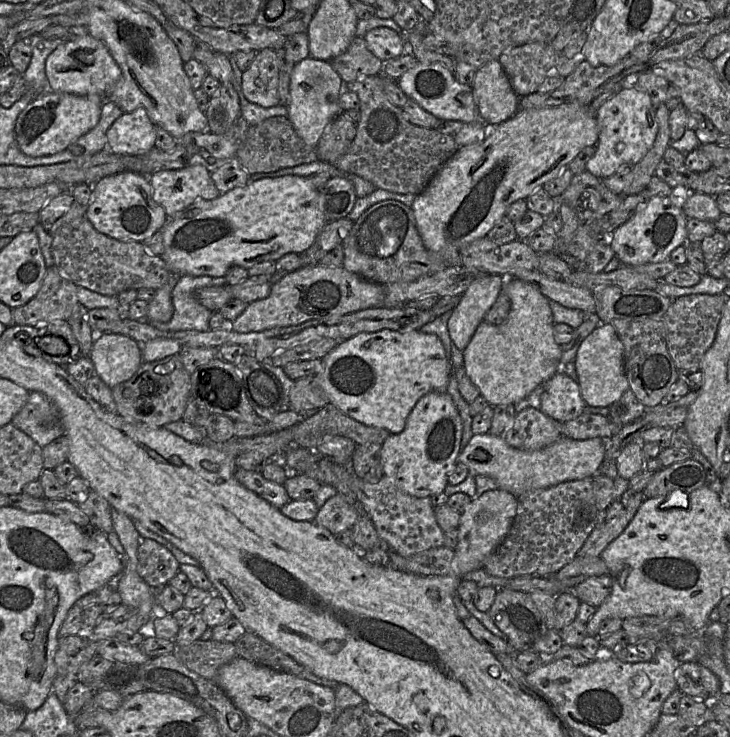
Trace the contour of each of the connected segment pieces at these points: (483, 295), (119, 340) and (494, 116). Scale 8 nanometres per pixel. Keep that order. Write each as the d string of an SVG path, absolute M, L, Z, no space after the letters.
M484 274L476 278L461 295L459 304L452 310L448 320L450 338L459 350L463 351L468 346L506 279L498 274Z
M104 333L93 342L89 359L96 375L112 389L136 373L143 362L141 346L129 336Z
M499 60L477 70L472 89L480 120L486 124L499 125L518 111L518 94Z

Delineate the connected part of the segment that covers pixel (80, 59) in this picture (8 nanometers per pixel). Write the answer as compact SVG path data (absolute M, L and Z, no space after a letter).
M71 35L49 54L45 62L47 88L50 91L80 96L101 95L107 100L121 77L121 68L106 45L91 35Z

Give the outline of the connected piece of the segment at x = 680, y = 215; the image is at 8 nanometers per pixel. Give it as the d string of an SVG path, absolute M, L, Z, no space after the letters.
M654 196L627 222L619 226L610 237L610 246L622 265L634 267L646 263L659 263L670 259L670 253L687 240L687 217L669 197Z

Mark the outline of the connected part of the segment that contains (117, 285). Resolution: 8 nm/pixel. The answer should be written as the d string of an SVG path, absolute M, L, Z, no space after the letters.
M86 216L62 225L53 235L54 265L75 285L106 296L129 289L157 290L165 285L171 272L161 256L149 253L143 243L122 242L99 233Z

